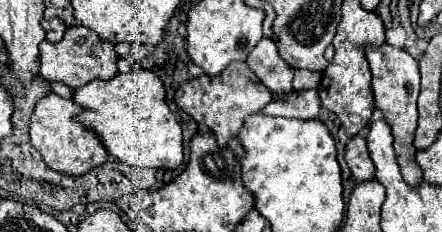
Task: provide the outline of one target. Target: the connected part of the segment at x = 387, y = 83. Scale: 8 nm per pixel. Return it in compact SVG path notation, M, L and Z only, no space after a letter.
M383 45L383 47L373 47L373 49L365 49L369 67L373 71L373 95L375 95L375 107L383 113L385 121L391 127L393 133L393 147L397 153L397 163L401 167L401 175L403 179L411 185L411 187L419 187L423 183L423 173L421 167L415 161L415 147L413 147L413 137L415 137L415 129L417 129L417 97L419 97L419 63L417 59L413 59L407 51L403 49L395 49L391 45Z

